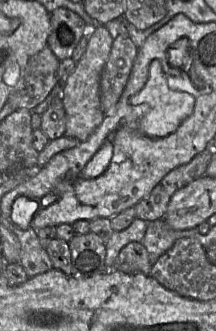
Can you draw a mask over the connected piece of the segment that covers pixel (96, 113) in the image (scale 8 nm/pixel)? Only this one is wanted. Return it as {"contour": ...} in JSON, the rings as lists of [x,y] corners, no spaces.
{"contour":[[[104,25],[97,26],[91,33],[84,55],[76,63],[75,69],[69,75],[61,93],[66,113],[64,136],[84,141],[102,123],[105,114],[101,110],[100,101],[101,74],[109,58],[113,40],[113,37]]]}

